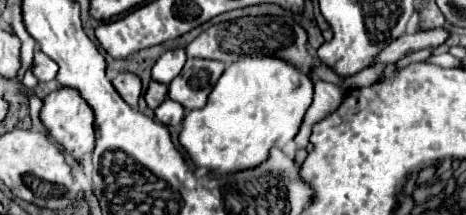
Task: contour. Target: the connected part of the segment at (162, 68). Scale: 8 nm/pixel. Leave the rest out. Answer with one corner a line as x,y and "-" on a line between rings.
174,48
174,50
168,50
164,52
158,62
154,64
152,68
152,78
156,82
164,82
164,84
170,84
182,70
186,62
186,50
184,48

